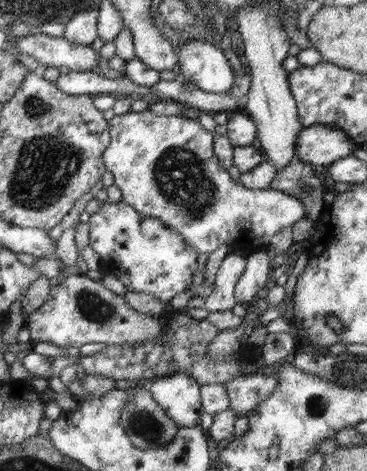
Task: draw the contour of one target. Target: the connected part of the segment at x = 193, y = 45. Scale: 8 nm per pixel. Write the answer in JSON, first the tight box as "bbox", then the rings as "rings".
{"bbox":[176,39,236,94],"rings":[[[189,39],[176,47],[176,53],[179,53],[179,69],[187,83],[213,94],[227,93],[233,86],[236,78],[228,58],[212,42]]]}

